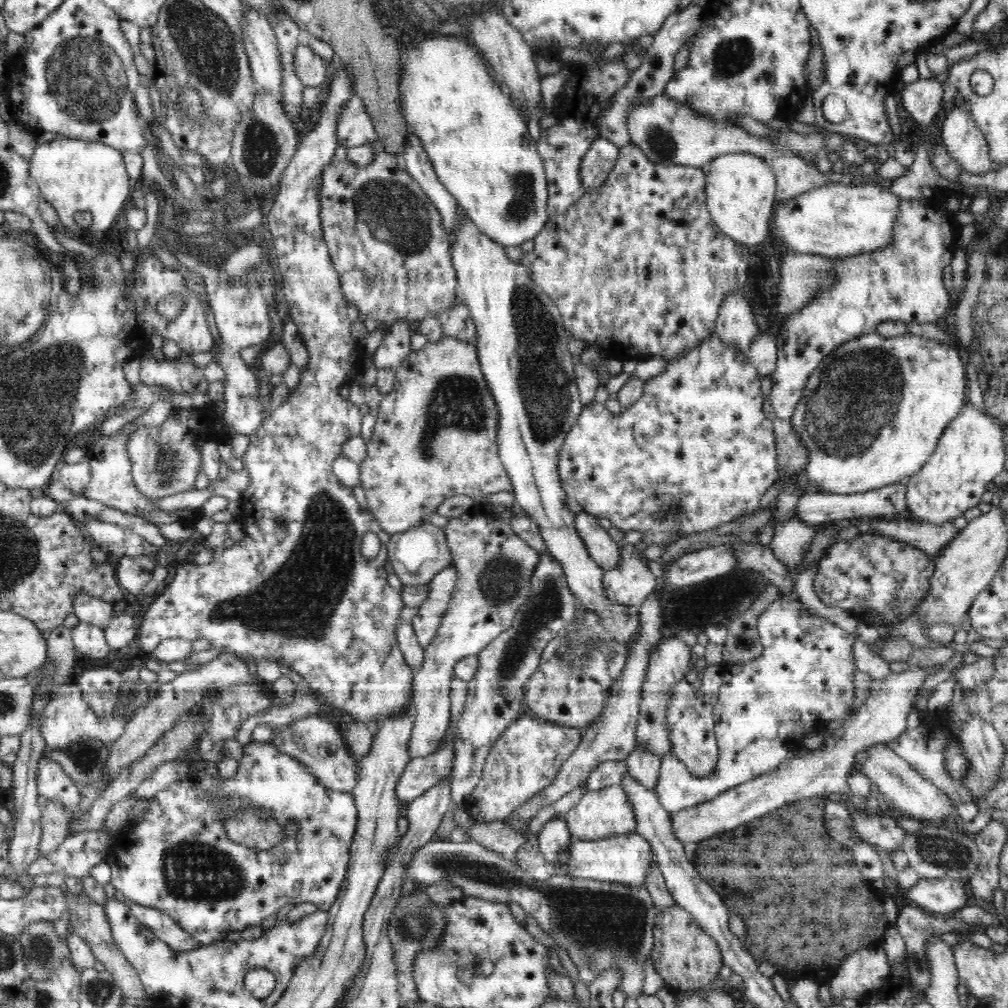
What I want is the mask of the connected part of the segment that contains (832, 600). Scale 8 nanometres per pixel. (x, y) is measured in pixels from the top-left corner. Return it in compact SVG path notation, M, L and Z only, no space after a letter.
M862 533L853 540L834 542L818 560L817 568L813 585L824 604L842 608L857 617L876 616L884 619L884 623L891 623L912 614L926 596L935 564L932 557L914 546L900 541L890 541L880 535Z

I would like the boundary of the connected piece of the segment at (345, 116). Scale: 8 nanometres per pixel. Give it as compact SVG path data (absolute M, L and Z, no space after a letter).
M352 95L342 107L337 120L337 139L344 148L364 146L376 142L377 134L363 100Z

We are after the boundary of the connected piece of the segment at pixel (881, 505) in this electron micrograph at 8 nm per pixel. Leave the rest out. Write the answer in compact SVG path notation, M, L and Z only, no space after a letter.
M901 482L887 484L882 488L856 494L818 493L818 491L806 492L798 500L794 515L800 521L820 527L822 524L834 521L847 523L848 521L858 521L860 518L889 519L895 514L900 514L900 512L907 513L907 511L906 485L904 482Z

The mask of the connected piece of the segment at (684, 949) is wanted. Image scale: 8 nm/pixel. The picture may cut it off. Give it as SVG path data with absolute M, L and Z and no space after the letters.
M677 905L657 914L651 959L655 971L674 993L692 992L710 984L717 978L720 967L724 966L716 941L696 925L690 913Z

